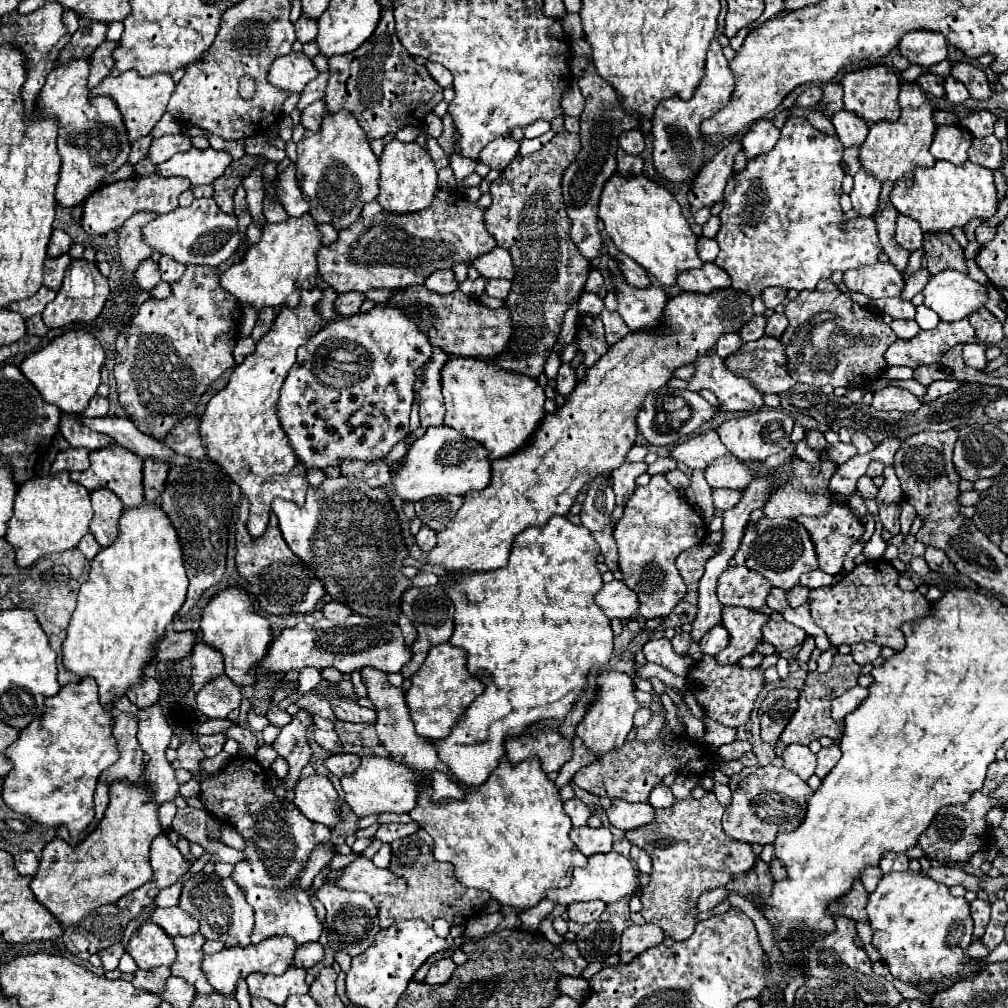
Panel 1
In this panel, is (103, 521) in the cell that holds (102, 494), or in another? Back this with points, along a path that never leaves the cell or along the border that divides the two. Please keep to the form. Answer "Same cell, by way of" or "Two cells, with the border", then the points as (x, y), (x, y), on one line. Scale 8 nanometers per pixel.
Same cell, by way of (105, 508)

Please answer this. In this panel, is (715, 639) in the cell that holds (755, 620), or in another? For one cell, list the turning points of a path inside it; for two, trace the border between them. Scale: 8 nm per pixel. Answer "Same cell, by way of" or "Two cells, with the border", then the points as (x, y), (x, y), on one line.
Two cells, with the border (714, 657), (718, 652), (727, 648), (729, 644), (728, 631), (721, 623)

